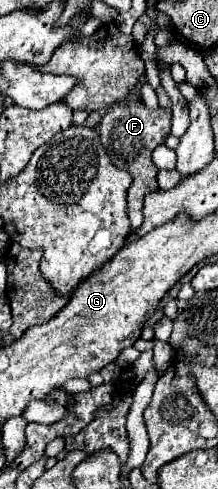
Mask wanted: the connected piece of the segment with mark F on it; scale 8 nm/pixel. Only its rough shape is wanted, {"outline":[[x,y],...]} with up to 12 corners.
{"outline":[[116,104],[98,126],[112,162],[134,182],[132,228],[142,196],[158,188],[152,150],[170,134],[170,110]]}

